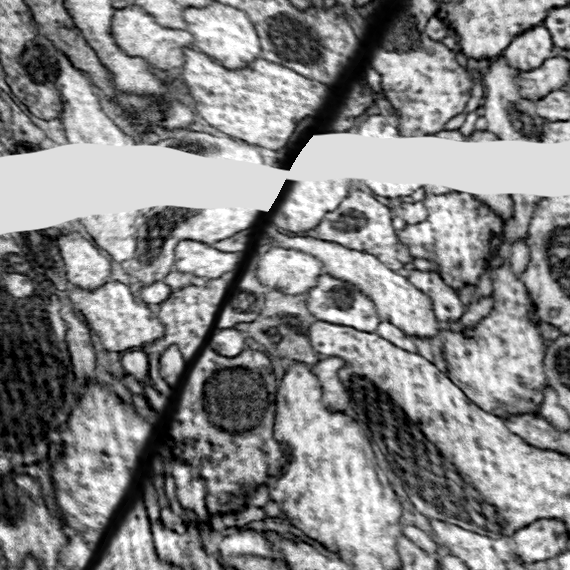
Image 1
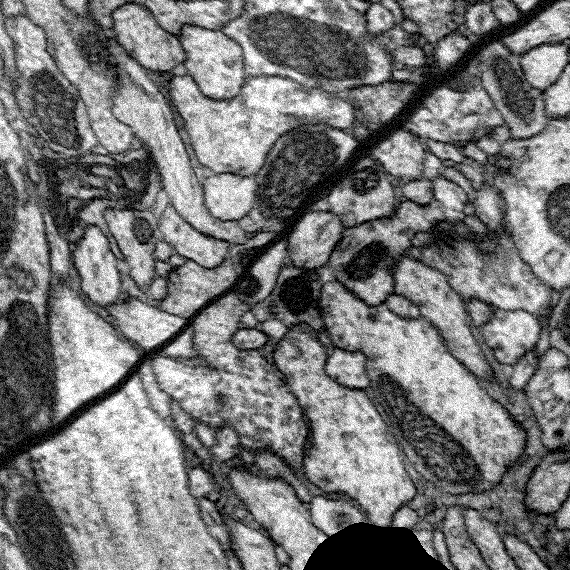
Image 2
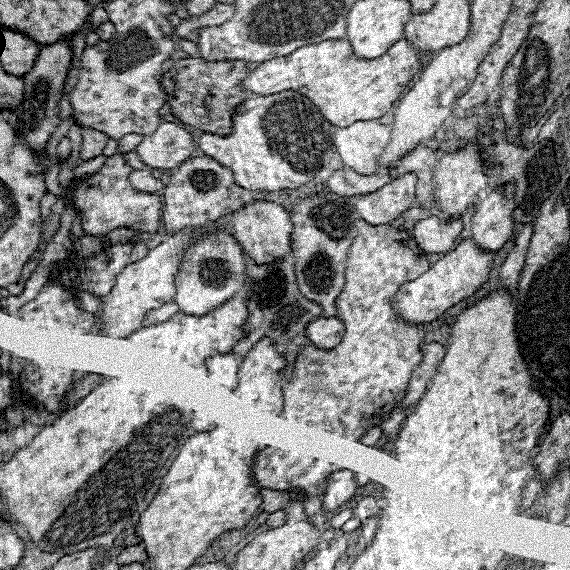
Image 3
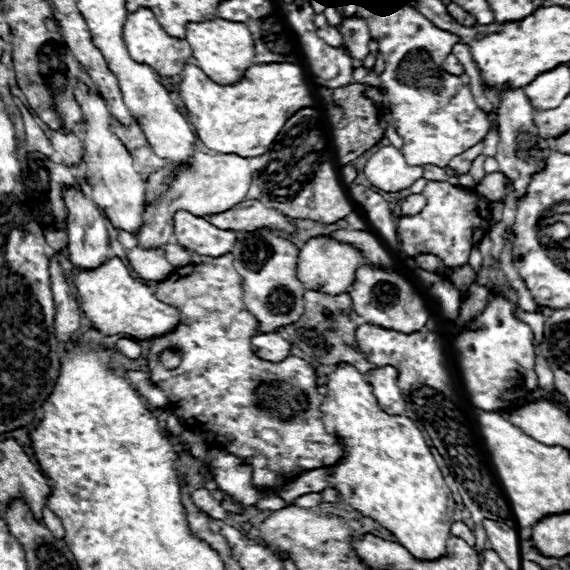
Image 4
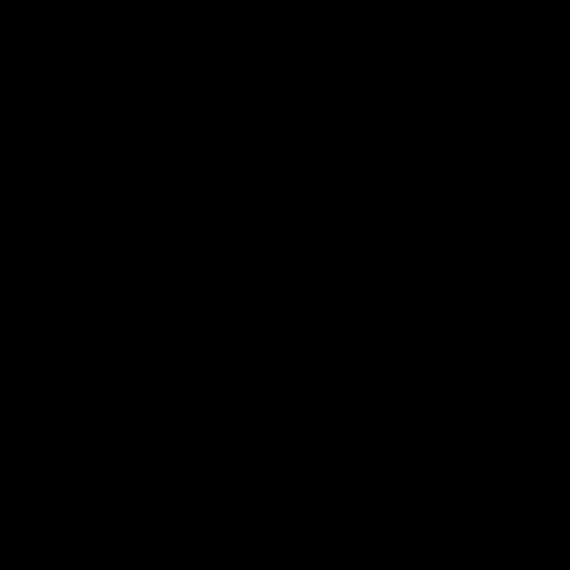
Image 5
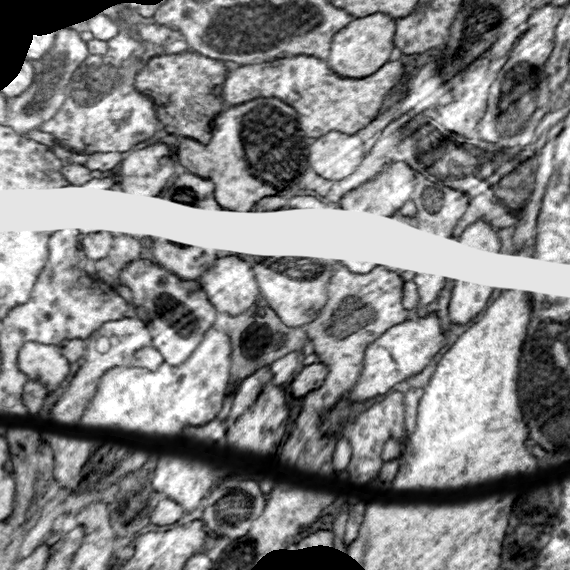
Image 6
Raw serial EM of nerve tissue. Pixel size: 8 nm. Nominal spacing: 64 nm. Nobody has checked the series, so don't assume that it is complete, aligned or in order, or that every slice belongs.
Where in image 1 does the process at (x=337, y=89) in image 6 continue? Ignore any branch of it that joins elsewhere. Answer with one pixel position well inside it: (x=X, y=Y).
(x=253, y=107)

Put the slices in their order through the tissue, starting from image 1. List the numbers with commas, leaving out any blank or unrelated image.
1, 4, 3, 2, 6

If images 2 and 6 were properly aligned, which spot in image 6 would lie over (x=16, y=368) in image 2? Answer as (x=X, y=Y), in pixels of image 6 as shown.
(x=549, y=385)

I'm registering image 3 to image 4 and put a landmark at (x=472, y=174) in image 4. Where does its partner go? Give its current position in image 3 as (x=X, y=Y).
(x=82, y=149)

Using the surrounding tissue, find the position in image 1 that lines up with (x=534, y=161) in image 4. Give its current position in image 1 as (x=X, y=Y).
(x=526, y=124)

